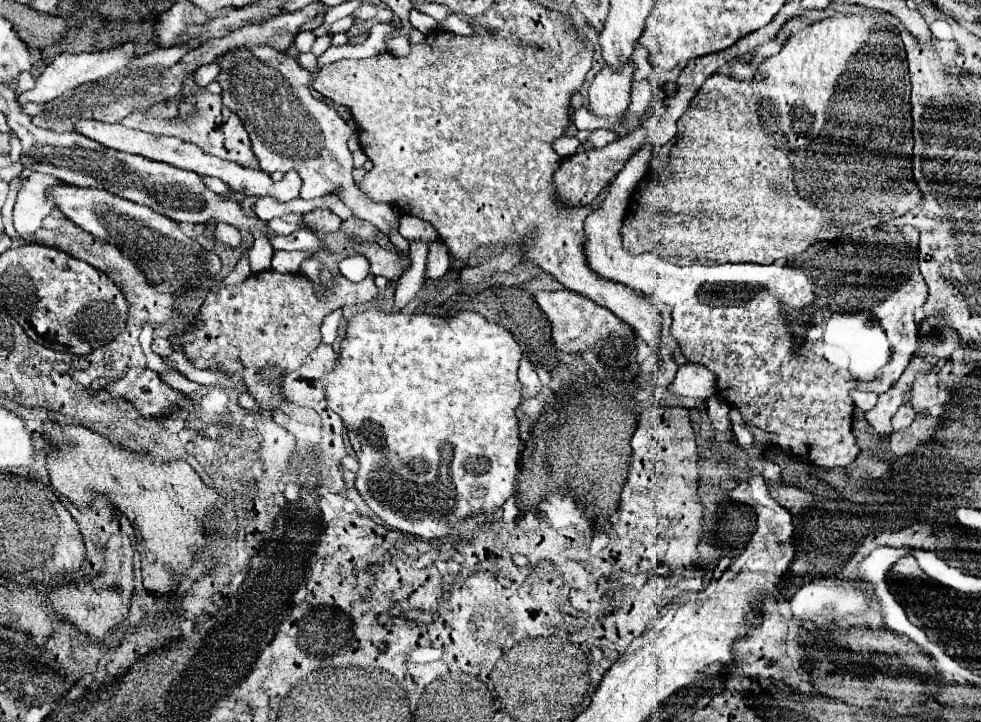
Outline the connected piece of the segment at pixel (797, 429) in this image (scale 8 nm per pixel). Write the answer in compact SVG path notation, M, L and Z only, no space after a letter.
M641 148L641 152L635 152L629 158L629 162L625 162L617 178L609 184L609 192L601 208L587 216L585 258L589 268L593 268L593 272L605 280L625 284L639 294L657 298L663 304L671 304L673 306L671 332L679 340L687 360L699 362L707 366L711 372L715 372L717 388L725 396L725 400L739 408L745 422L751 422L753 426L773 434L773 442L779 448L783 448L785 452L797 454L815 466L823 466L823 468L849 466L859 454L859 448L851 434L851 414L855 406L849 396L849 390L853 388L871 390L877 386L875 388L877 392L885 392L899 380L909 360L891 358L875 382L857 382L853 376L849 376L849 372L837 366L835 366L837 374L829 376L829 362L823 354L825 352L823 332L817 328L823 328L823 320L827 320L829 316L843 312L837 306L841 302L841 286L839 284L831 286L831 292L827 292L827 302L817 302L813 294L815 284L809 280L807 274L803 274L803 268L815 268L815 264L811 262L809 264L787 264L787 262L777 264L775 262L771 266L761 266L761 264L675 266L671 262L665 262L653 252L643 252L643 254L627 252L621 242L621 228L627 214L629 198L649 170L651 154L653 154L653 148Z

